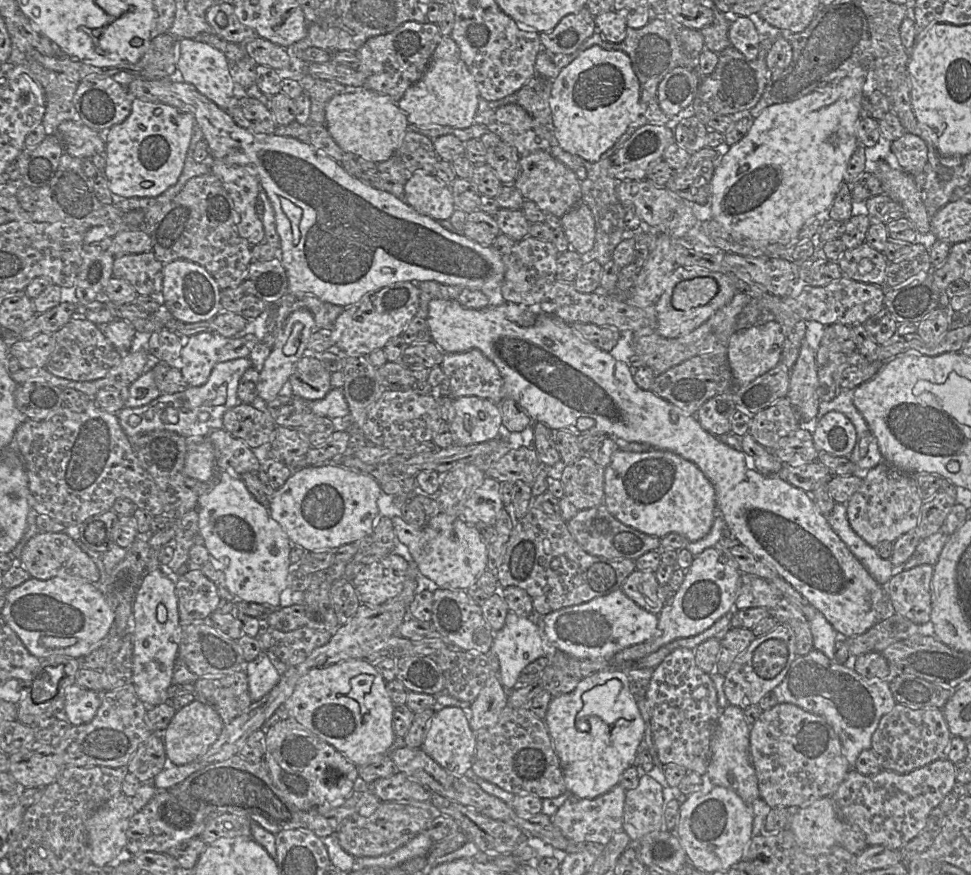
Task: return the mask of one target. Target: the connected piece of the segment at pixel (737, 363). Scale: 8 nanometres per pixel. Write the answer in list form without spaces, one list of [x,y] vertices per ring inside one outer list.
[[[769,318],[764,322],[736,330],[727,346],[728,362],[738,384],[747,384],[774,368],[782,359],[784,336],[778,322]]]

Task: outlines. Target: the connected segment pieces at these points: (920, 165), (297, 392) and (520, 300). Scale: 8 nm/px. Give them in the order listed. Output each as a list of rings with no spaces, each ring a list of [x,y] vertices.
[[[904,133],[891,143],[891,153],[899,169],[909,175],[921,173],[927,163],[927,143],[918,135]]]
[[[304,355],[289,379],[293,395],[305,401],[324,399],[332,389],[332,374],[316,356]]]
[[[530,235],[515,242],[511,252],[502,256],[505,275],[501,294],[506,304],[537,308],[556,281],[558,251],[551,241],[543,241]]]

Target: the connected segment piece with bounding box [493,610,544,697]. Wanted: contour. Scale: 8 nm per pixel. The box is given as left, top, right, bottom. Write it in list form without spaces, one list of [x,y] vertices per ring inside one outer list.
[[[509,610],[503,628],[494,633],[493,649],[499,661],[499,679],[508,697],[523,670],[544,655],[539,625],[532,617],[522,617]]]

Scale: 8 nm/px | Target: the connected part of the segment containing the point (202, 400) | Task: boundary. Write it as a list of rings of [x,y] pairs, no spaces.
[[[249,358],[218,361],[204,385],[188,386],[184,391],[174,394],[161,393],[158,398],[141,407],[125,406],[116,417],[130,440],[155,430],[168,430],[184,437],[207,437],[211,431],[224,428],[223,416],[227,410],[239,403],[237,395],[239,382],[251,367],[252,362]]]

